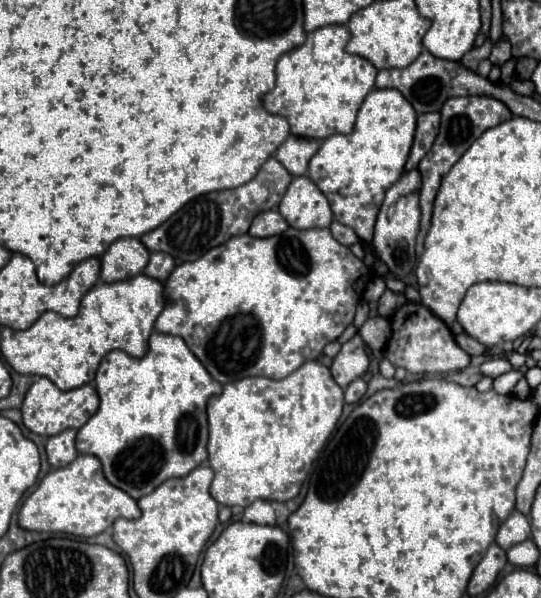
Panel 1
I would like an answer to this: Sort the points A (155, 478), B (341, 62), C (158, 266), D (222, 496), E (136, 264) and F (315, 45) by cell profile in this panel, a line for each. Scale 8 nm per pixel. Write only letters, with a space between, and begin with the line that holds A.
A
B F
C
D
E

